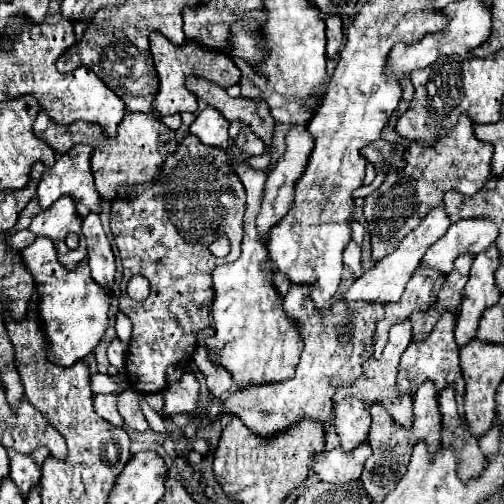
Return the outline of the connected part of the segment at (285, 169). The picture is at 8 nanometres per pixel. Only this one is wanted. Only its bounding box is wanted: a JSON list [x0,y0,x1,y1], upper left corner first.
[257,126,313,240]

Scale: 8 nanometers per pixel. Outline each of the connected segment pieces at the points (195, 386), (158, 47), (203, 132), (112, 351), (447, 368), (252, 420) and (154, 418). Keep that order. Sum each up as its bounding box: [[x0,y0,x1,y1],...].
[[163,372,199,416],[149,32,241,116],[189,106,229,146],[107,336,128,374],[397,310,465,416],[223,286,385,436],[139,399,169,434]]

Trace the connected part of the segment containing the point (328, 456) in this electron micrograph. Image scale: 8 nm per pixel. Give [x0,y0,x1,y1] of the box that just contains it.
[313,440,371,484]

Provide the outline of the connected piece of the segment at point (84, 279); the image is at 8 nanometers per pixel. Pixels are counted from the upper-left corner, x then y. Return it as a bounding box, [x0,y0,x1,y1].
[21,238,113,366]

